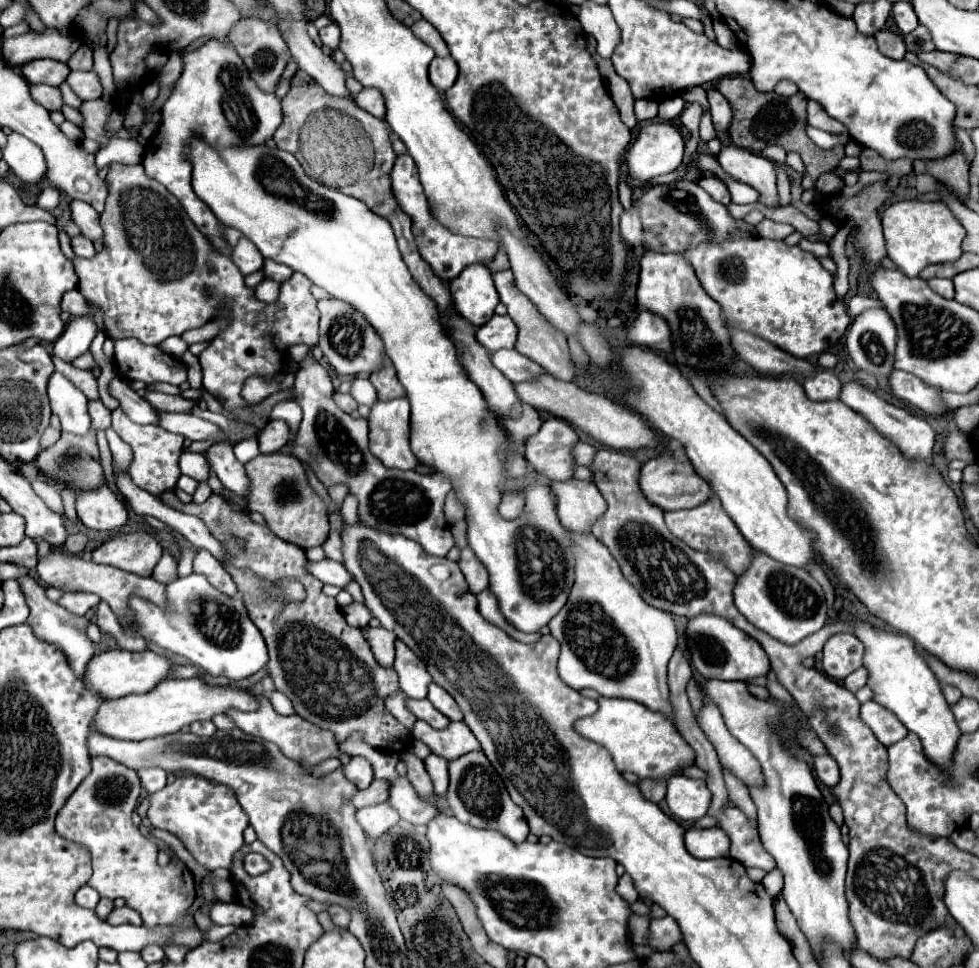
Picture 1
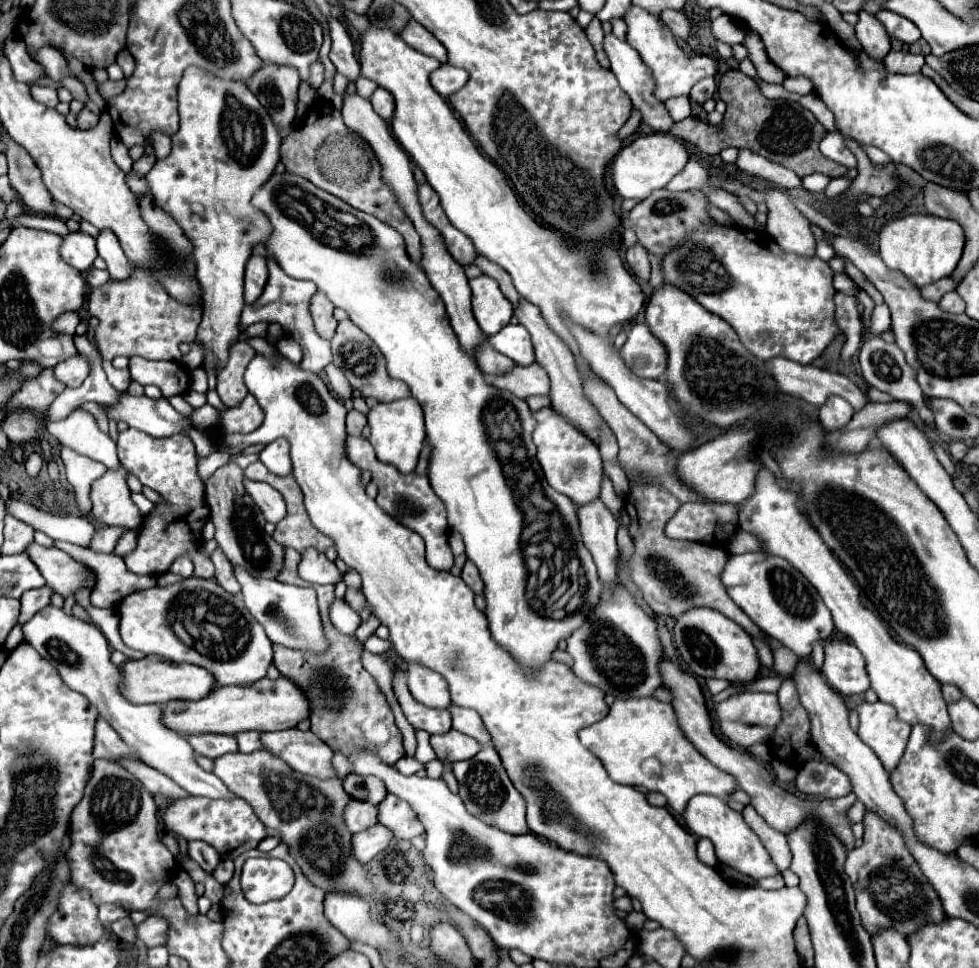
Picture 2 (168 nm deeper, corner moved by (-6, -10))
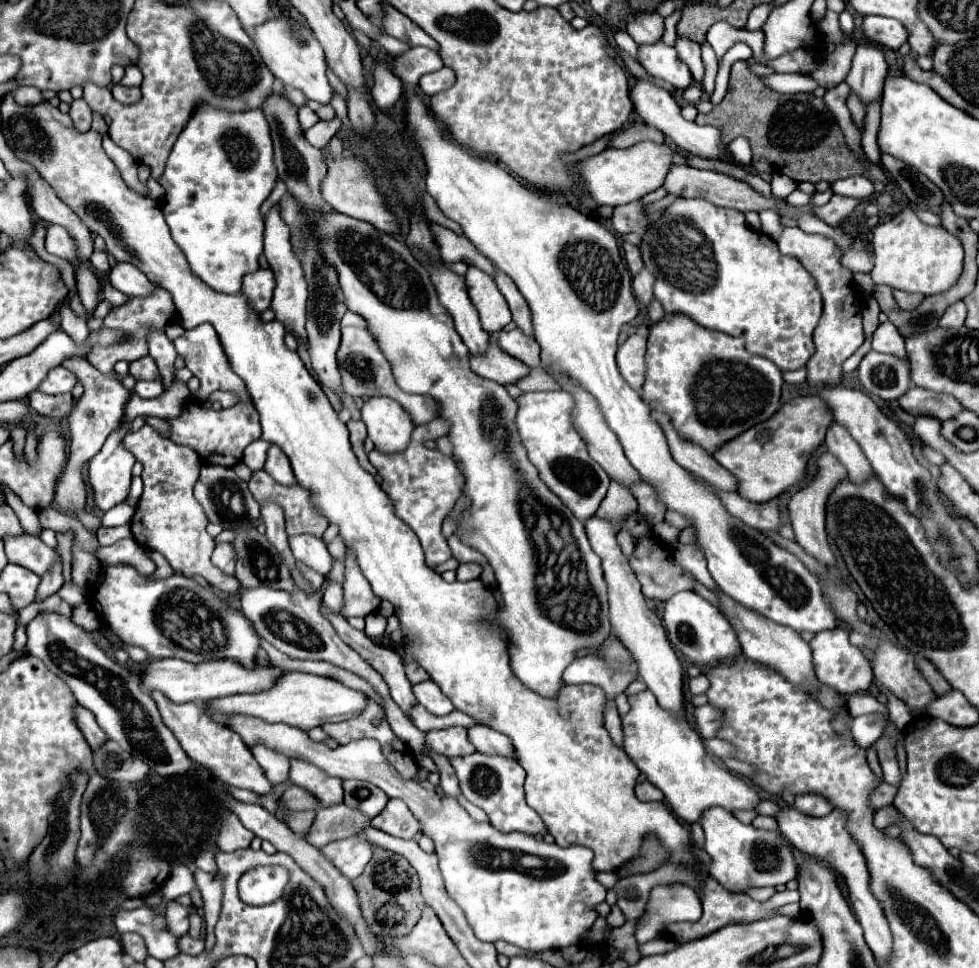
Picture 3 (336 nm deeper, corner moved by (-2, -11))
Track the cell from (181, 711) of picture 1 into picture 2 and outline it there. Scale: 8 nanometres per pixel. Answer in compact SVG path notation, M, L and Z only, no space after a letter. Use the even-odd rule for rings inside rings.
M263 678L251 686L225 686L213 688L201 700L171 700L169 704L161 706L161 720L165 726L173 728L173 732L181 736L195 736L195 734L237 734L245 730L257 732L275 732L293 728L297 722L305 720L309 714L309 702L305 700L303 692L287 678L269 680Z

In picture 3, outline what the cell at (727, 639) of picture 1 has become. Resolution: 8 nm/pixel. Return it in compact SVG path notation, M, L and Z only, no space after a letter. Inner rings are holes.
M695 591L675 593L673 599L665 603L663 621L667 627L667 637L673 643L673 647L697 665L703 665L703 667L715 665L721 659L727 659L739 653L741 649L733 627L727 623L725 617L721 617L721 611L713 607L709 601L705 601L701 595L697 595Z

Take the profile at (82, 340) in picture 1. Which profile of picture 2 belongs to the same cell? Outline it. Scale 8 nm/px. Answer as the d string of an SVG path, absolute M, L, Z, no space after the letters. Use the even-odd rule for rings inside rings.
M71 356L63 362L59 362L55 368L55 378L61 380L67 386L81 386L85 376L89 376L89 358L87 356Z

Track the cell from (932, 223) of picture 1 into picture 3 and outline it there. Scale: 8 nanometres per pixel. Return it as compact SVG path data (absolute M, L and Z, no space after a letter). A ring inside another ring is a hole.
M903 209L887 223L879 223L873 237L875 267L871 271L875 285L887 285L907 293L921 293L925 297L947 291L963 269L961 241L943 227L925 225L911 209Z

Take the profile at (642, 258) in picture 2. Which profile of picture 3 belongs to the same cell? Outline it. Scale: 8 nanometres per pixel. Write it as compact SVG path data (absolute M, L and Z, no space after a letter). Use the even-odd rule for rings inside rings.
M643 269L639 275L633 277L633 293L637 297L637 301L641 301L645 307L649 307L651 299L653 299L653 281L655 277Z

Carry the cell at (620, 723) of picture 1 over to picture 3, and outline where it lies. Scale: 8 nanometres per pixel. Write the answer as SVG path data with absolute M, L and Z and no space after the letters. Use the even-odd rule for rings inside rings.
M645 689L629 697L631 711L621 717L625 743L623 751L637 765L647 779L665 793L665 799L671 803L677 817L687 823L695 823L711 807L723 807L727 811L737 809L755 809L761 801L759 793L739 777L721 769L705 751L703 739L689 725L687 719L681 719L667 709L661 709L655 695Z

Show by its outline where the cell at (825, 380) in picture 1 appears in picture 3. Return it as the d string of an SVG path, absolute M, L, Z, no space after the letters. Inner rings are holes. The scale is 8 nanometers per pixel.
M833 423L829 427L825 445L827 445L827 451L833 453L839 459L839 463L847 469L849 481L855 481L857 485L861 485L873 475L873 467L869 465L867 457L861 453L861 447L857 445L857 441L853 441L853 437L843 425Z

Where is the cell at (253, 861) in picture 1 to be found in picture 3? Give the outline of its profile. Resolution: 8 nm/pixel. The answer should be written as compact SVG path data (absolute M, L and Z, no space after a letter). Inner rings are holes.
M259 866L241 876L239 897L249 905L267 905L281 897L287 881L289 873L282 866Z

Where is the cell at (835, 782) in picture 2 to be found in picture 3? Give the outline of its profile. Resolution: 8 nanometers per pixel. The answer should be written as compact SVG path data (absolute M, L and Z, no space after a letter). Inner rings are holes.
M813 793L797 795L795 797L795 809L805 813L805 815L813 815L813 817L823 817L823 815L833 811L833 807L829 805L827 799L823 799L821 795L813 795Z

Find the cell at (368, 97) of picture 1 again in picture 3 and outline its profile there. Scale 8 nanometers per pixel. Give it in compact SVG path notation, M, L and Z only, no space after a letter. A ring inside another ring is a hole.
M375 59L375 71L373 71L373 77L375 77L375 85L371 89L371 95L373 95L373 103L387 111L403 93L403 85L401 85L401 79L397 79L397 75L391 71L389 63L385 61L379 61Z

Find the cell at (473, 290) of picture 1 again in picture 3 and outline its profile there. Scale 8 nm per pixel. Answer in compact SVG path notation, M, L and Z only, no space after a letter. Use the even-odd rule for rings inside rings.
M469 267L465 279L467 279L471 303L479 311L483 329L487 333L493 333L507 327L511 323L511 311L507 307L505 297L497 289L493 277L489 277L487 273L481 273L481 269L477 267Z

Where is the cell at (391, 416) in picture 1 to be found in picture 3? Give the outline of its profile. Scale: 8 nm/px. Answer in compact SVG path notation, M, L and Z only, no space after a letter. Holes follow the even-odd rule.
M371 397L361 407L367 435L381 453L401 453L415 429L409 413L391 397Z

